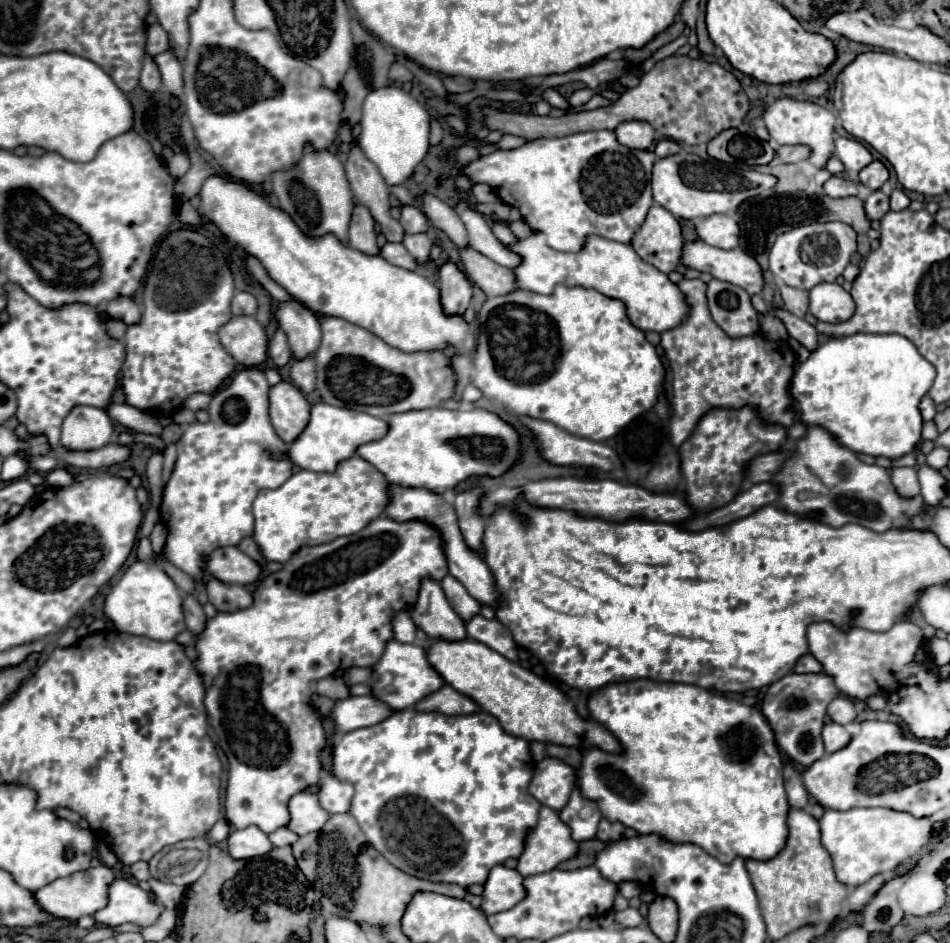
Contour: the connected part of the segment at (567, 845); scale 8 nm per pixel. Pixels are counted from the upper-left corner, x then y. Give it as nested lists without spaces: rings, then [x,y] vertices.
[[[542,808],[540,820],[534,830],[528,832],[524,842],[524,852],[518,858],[518,872],[522,876],[534,876],[540,872],[550,872],[560,862],[570,860],[578,854],[578,844],[568,832],[556,810]]]

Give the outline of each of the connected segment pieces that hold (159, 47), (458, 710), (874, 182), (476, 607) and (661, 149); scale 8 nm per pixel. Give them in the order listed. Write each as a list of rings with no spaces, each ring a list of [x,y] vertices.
[[[160,24],[148,26],[148,40],[146,40],[146,52],[150,56],[158,56],[168,50],[168,34]]]
[[[444,686],[438,692],[420,700],[414,706],[414,710],[418,710],[418,712],[440,712],[440,714],[452,716],[452,714],[474,714],[474,712],[480,712],[482,708],[472,698],[460,694],[452,686]]]
[[[874,160],[866,168],[860,170],[860,182],[866,184],[870,190],[882,188],[886,180],[888,180],[888,168],[880,160]]]
[[[446,576],[442,582],[440,582],[448,602],[452,604],[454,612],[462,618],[462,620],[468,620],[468,616],[476,616],[480,614],[480,604],[466,592],[466,588],[452,576]]]
[[[660,140],[654,148],[654,154],[658,158],[664,158],[664,156],[672,156],[672,154],[678,154],[680,152],[680,146],[674,142],[674,140]]]

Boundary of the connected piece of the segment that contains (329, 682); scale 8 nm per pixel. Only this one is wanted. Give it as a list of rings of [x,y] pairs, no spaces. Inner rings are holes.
[[[326,676],[324,680],[318,682],[316,692],[322,696],[328,696],[332,700],[342,700],[344,696],[350,696],[350,690],[340,676]]]

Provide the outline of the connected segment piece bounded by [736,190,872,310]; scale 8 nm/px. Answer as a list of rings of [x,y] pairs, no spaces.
[[[812,190],[812,196],[804,196],[804,192],[798,192],[798,194],[778,194],[778,196],[772,196],[772,198],[752,198],[748,200],[746,204],[742,204],[742,208],[736,212],[736,220],[740,224],[740,230],[742,230],[742,250],[746,250],[748,254],[752,254],[762,270],[764,270],[764,292],[762,292],[762,298],[766,300],[766,304],[772,306],[772,310],[780,310],[782,308],[782,300],[780,300],[780,292],[772,280],[772,274],[768,272],[768,252],[770,252],[770,246],[772,242],[776,240],[778,234],[782,232],[788,232],[796,226],[802,226],[802,224],[812,224],[812,222],[830,222],[830,220],[840,220],[840,222],[846,222],[850,224],[858,234],[866,234],[872,224],[870,220],[864,216],[864,202],[856,196],[850,196],[850,198],[830,198],[826,194],[816,194]]]

